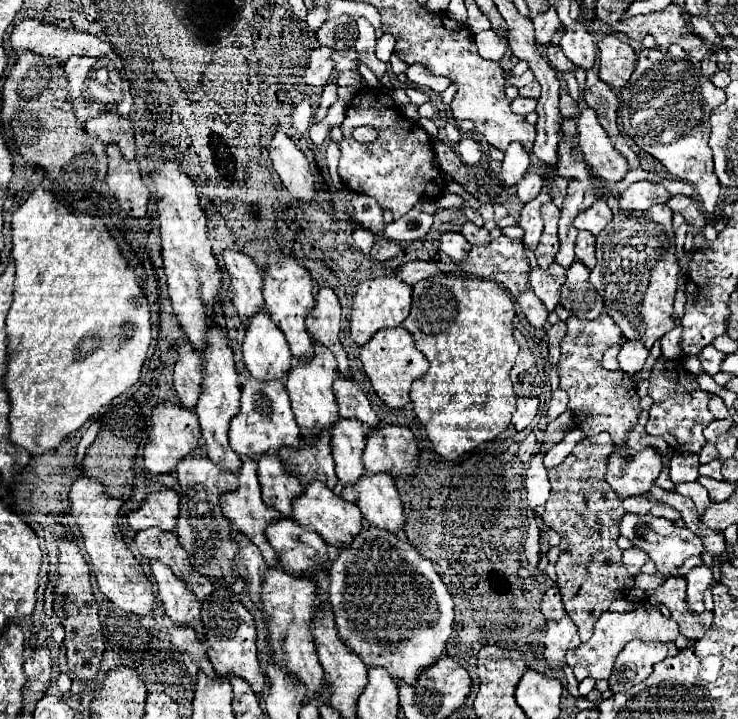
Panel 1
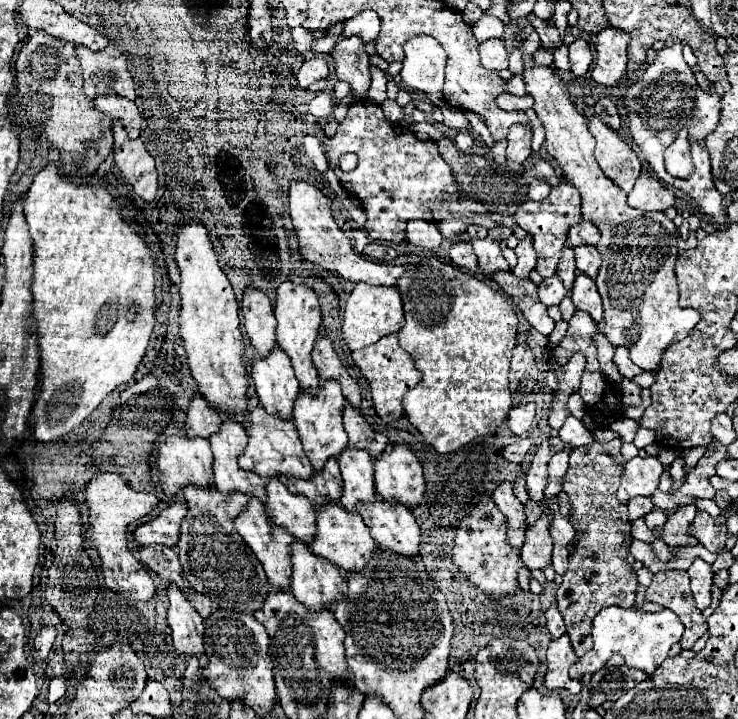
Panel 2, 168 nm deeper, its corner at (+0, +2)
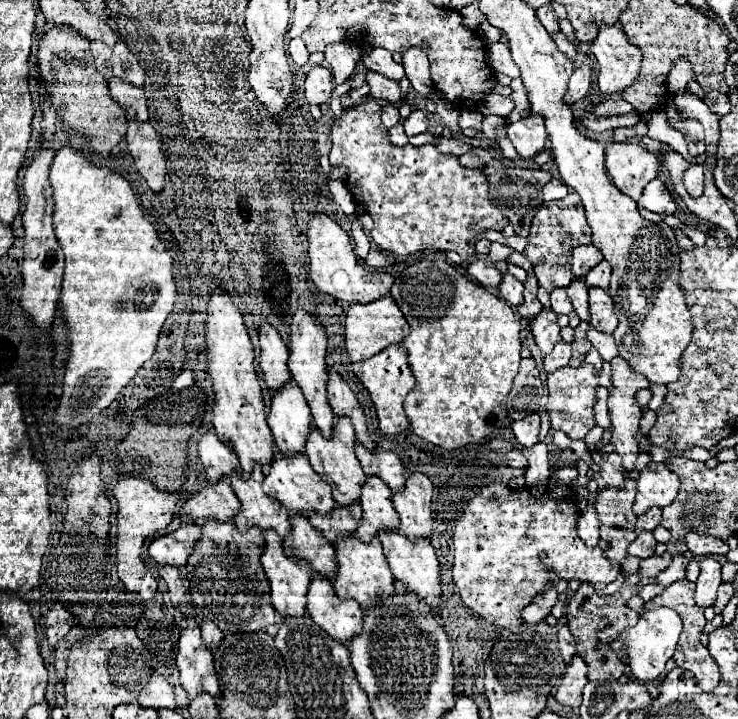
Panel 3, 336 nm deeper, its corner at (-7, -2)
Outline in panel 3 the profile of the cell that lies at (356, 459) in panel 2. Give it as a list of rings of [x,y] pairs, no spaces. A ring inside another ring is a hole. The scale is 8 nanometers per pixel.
[[[367,476],[365,484],[361,486],[361,508],[363,518],[359,522],[359,528],[355,530],[357,538],[363,542],[369,542],[381,528],[393,528],[399,526],[399,514],[393,508],[391,502],[391,488],[375,476]]]

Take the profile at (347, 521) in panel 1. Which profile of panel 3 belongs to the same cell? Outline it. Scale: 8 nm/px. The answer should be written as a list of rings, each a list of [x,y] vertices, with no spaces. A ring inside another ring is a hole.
[[[343,536],[339,542],[335,542],[335,554],[337,554],[337,574],[333,578],[333,588],[337,596],[353,598],[361,604],[361,608],[367,608],[377,598],[387,598],[393,594],[395,578],[387,566],[381,542],[377,538],[365,544],[355,536]]]

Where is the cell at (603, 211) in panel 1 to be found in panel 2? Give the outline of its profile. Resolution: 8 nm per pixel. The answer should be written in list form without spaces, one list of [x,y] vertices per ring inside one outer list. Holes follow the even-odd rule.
[[[580,222],[580,226],[572,226],[564,246],[568,246],[568,248],[576,248],[582,244],[596,246],[598,240],[600,240],[600,234],[598,234],[596,226],[592,226],[592,222]]]

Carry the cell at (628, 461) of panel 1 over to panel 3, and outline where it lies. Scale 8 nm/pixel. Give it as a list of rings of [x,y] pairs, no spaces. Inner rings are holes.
[[[651,462],[645,470],[639,472],[633,512],[639,516],[651,506],[663,508],[663,506],[673,502],[677,492],[679,492],[677,474],[667,470],[667,466],[663,462],[661,464]]]

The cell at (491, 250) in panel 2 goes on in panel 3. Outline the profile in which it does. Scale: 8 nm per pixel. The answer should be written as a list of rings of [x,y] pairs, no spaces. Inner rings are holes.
[[[503,274],[503,280],[499,284],[499,292],[511,306],[519,306],[523,302],[523,282],[519,282],[511,274]]]

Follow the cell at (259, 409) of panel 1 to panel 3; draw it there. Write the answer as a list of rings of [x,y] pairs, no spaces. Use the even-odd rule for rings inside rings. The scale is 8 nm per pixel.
[[[275,452],[273,462],[269,462],[267,470],[265,470],[263,490],[267,494],[271,494],[271,498],[277,498],[291,512],[307,514],[309,510],[317,510],[317,512],[325,514],[335,506],[335,500],[331,496],[331,486],[327,486],[327,482],[321,480],[319,474],[315,474],[315,470],[307,462],[305,454],[287,456],[287,454]]]

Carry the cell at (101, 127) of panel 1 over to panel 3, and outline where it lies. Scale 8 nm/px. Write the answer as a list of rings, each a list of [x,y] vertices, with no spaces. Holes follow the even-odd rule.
[[[113,78],[113,80],[109,80],[109,94],[115,102],[119,102],[119,106],[123,106],[123,108],[131,106],[137,114],[137,122],[149,120],[143,88],[137,88],[137,86],[131,86],[119,78]]]

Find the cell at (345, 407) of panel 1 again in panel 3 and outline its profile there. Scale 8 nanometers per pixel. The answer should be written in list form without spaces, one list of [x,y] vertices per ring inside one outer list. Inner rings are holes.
[[[355,444],[355,454],[363,466],[365,474],[379,476],[391,490],[401,490],[405,484],[405,470],[395,452],[367,450],[363,444]]]

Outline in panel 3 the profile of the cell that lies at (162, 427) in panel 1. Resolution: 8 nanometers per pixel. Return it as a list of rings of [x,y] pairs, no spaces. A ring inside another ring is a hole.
[[[219,478],[215,484],[205,484],[199,490],[191,492],[187,500],[183,502],[181,516],[185,522],[195,522],[203,524],[207,518],[217,518],[217,520],[233,520],[233,516],[239,510],[239,500],[235,498],[229,480]]]

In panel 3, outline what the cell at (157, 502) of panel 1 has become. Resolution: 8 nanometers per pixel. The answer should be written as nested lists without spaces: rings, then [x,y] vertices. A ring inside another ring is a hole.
[[[181,524],[171,534],[157,536],[149,544],[149,554],[159,564],[171,564],[171,566],[185,566],[193,544],[201,538],[201,526],[197,524]]]

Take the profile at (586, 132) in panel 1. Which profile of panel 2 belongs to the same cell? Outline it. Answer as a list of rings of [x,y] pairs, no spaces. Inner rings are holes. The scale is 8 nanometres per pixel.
[[[598,116],[588,118],[588,128],[590,128],[590,134],[596,138],[596,160],[602,172],[622,190],[630,192],[636,178],[640,176],[642,160]]]

